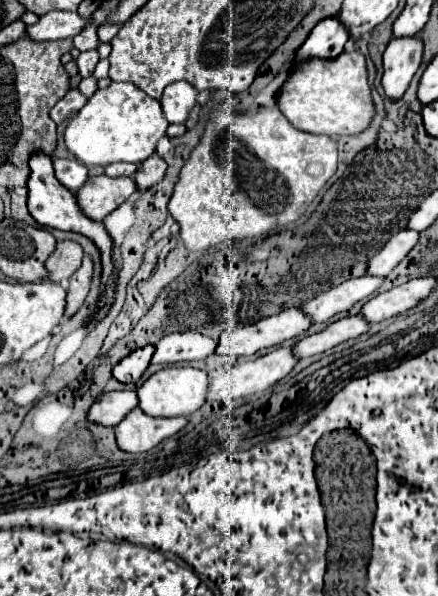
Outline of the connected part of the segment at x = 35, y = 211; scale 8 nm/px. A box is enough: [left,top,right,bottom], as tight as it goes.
[28,151,114,311]

